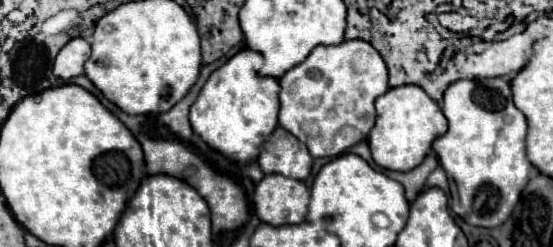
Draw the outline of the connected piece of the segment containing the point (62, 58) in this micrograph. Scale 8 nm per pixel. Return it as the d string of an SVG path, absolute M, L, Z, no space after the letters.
M73 38L57 54L53 64L53 74L61 80L71 80L83 74L83 64L87 62L89 56L91 56L91 46L83 38Z

